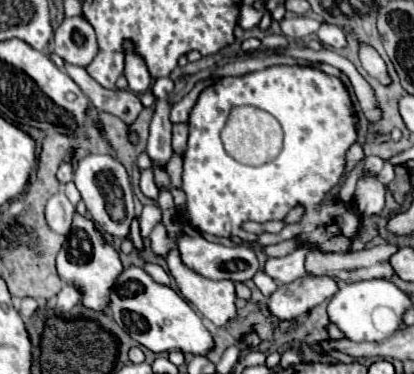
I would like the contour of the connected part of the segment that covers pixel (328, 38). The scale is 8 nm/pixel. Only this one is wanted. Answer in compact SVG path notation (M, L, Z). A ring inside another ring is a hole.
M324 22L324 24L320 26L318 38L322 40L322 44L332 46L332 48L336 48L336 50L342 48L342 46L346 46L346 36L344 36L344 32L342 32L338 26L328 24L328 22Z

